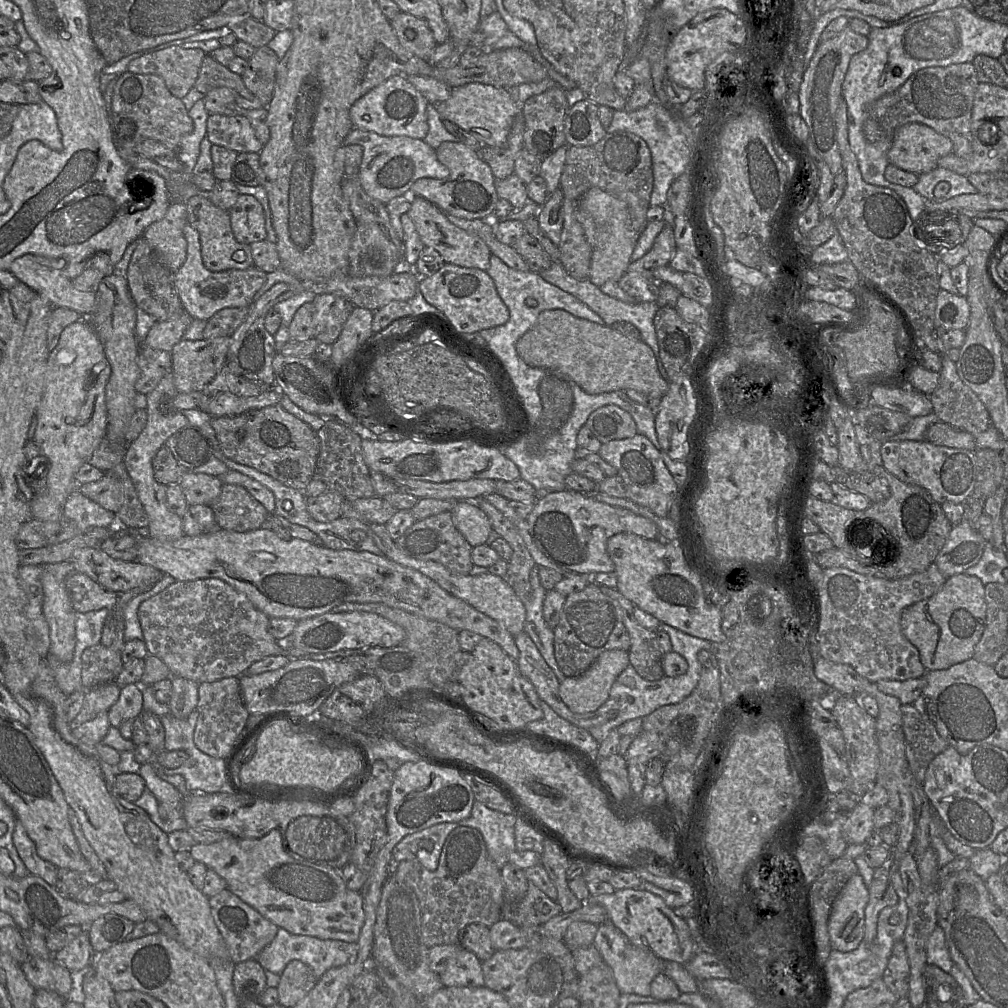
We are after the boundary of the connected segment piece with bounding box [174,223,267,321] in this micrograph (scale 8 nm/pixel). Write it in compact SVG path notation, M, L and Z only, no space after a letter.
M187 223L183 232L187 240L187 256L183 265L174 273L174 284L185 311L193 319L207 321L224 308L249 307L265 283L267 273L255 266L245 270L212 272L203 264L198 231Z

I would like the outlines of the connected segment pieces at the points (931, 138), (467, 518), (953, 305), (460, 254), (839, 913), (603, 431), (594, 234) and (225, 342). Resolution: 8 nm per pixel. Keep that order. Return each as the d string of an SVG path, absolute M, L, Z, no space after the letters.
M917 123L900 126L887 153L890 164L920 175L938 167L938 160L953 152L953 143L931 127Z
M475 501L457 502L451 515L454 526L472 547L485 544L492 526Z
M940 289L934 316L936 329L966 330L970 320L967 298Z
M410 196L411 204L407 214L412 220L416 232L425 246L432 248L443 258L445 263L460 267L478 268L487 271L490 266L491 251L486 243L476 235L454 225L447 215L422 197Z
M857 873L846 882L832 904L828 920L832 949L841 952L857 949L864 939L868 901L869 889Z
M614 404L594 410L585 425L602 444L611 440L630 438L638 433L633 417Z
M591 188L579 201L577 220L592 247L589 280L598 287L607 281L618 282L632 262L632 252L639 237L632 230L628 205L599 188Z
M217 337L201 340L182 339L170 351L174 386L178 393L202 391L226 364L230 337Z

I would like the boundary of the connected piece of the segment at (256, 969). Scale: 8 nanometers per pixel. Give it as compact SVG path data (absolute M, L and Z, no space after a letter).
M255 959L235 964L233 988L239 1002L257 1002L267 988L265 969Z

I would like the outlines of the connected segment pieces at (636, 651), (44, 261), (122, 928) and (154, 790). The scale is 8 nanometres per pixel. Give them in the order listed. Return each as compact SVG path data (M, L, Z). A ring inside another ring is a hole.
M599 585L602 593L617 601L621 608L621 619L631 640L628 650L629 663L645 680L656 681L664 676L662 668L662 652L656 638L656 632L640 625L633 611L635 605L625 598L616 588Z
M25 254L15 259L9 270L19 282L33 289L37 294L45 297L53 307L64 307L74 310L82 316L88 316L95 311L96 293L77 290L72 280L67 278L62 270L66 265L63 258L48 258L35 254Z
M103 915L86 927L86 932L94 951L94 955L109 949L117 943L124 941L135 926L131 920L117 915Z
M151 762L142 764L138 774L145 780L146 788L134 803L145 810L150 819L166 834L177 830L187 830L188 826L183 817L183 794L174 785L159 777ZM159 805L162 805L167 810L166 818L160 817Z

